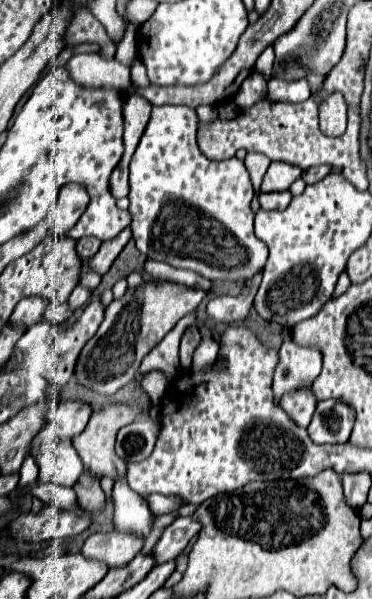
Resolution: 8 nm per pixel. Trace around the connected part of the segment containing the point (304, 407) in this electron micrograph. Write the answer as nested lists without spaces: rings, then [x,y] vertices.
[[[311,386],[303,388],[303,390],[295,390],[295,392],[289,392],[281,398],[281,404],[279,404],[299,426],[307,428],[309,422],[311,422],[311,416],[313,416],[313,410],[317,406],[317,398],[311,390]]]

